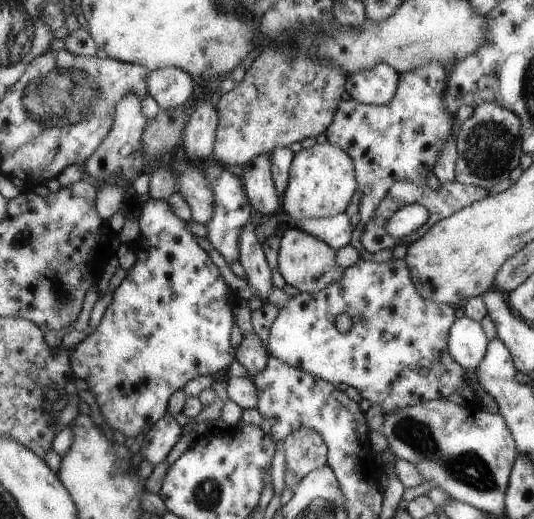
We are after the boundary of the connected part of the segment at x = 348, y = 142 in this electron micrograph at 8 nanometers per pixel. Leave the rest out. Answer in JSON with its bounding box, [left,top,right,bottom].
[325,60,453,241]

